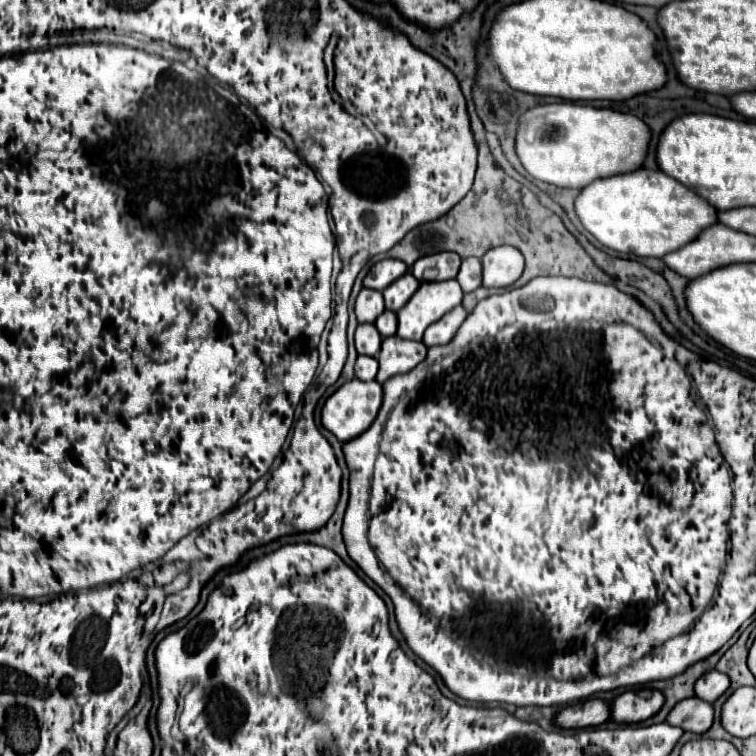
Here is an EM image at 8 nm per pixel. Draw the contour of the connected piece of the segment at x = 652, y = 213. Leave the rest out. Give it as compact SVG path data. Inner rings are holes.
M639 169L635 173L597 179L587 185L575 201L577 215L605 247L637 257L663 257L679 245L687 245L699 229L715 225L715 209L685 185L663 171Z

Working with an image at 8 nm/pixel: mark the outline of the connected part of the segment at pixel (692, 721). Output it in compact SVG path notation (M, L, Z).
M697 697L683 699L679 701L679 705L675 705L675 709L671 709L667 723L681 727L683 731L703 735L713 723L713 705L699 701Z

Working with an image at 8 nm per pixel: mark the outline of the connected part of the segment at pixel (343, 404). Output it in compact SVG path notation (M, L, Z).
M353 379L345 385L341 385L323 405L321 409L321 423L327 431L331 431L341 443L351 441L353 437L361 435L365 429L369 429L369 425L375 421L377 411L381 407L381 399L383 399L383 389L377 381L359 381Z

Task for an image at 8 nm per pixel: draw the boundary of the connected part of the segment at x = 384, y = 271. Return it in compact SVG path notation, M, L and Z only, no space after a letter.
M383 259L383 261L377 261L369 269L363 285L369 287L369 289L383 291L385 287L389 287L395 279L399 279L405 273L407 273L407 265L403 261L399 261L399 259Z

